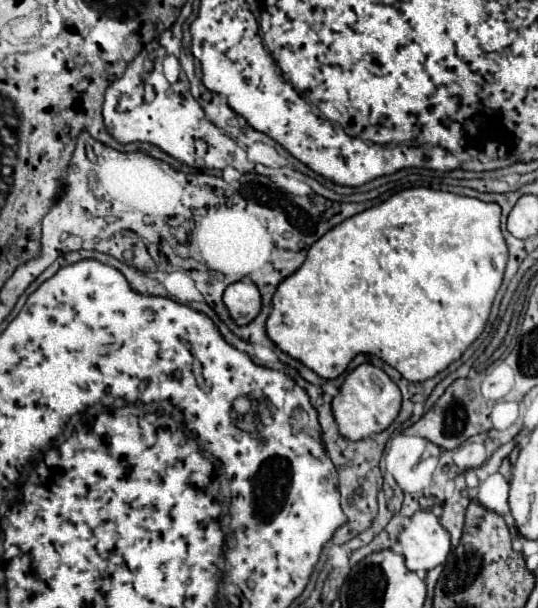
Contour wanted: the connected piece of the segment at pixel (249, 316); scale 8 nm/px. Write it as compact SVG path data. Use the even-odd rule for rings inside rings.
M237 281L225 289L223 303L237 325L247 325L257 317L261 309L261 295L255 283Z

